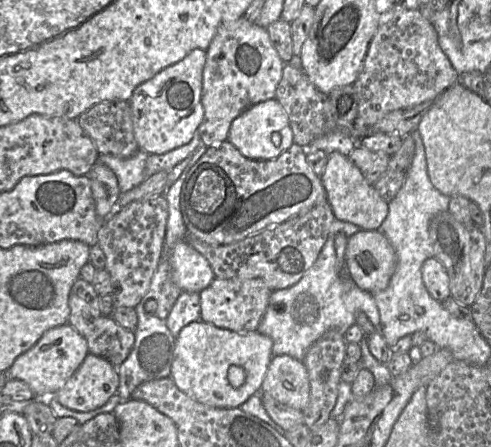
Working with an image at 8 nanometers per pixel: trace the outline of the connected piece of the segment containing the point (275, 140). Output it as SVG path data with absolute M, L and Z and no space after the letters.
M277 99L253 105L236 117L231 124L228 141L251 160L275 159L294 144L288 115Z

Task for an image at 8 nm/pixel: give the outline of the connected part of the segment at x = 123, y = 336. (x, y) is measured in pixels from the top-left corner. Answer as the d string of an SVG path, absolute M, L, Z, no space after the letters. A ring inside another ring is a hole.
M101 315L93 331L84 336L89 353L102 357L118 368L130 354L134 341L134 331L121 327L111 316Z

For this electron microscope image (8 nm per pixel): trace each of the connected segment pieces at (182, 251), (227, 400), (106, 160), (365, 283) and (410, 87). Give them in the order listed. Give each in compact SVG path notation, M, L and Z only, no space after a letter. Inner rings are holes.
M179 240L170 252L172 281L182 292L197 292L215 279L208 260L187 241Z
M199 319L177 336L171 378L191 398L216 408L240 407L261 390L273 358L273 340L260 332L236 332Z
M140 149L126 159L99 154L97 162L108 166L115 173L119 190L121 193L125 193L146 179L145 164L148 155L147 152Z
M360 229L348 240L346 260L354 283L362 290L376 292L384 290L396 269L396 253L389 240L380 230Z
M396 4L382 16L382 23L370 42L361 72L353 84L358 99L357 117L362 118L365 125L373 125L392 111L411 108L426 101L434 101L458 80L459 74L442 51L434 26L419 9L409 10Z

